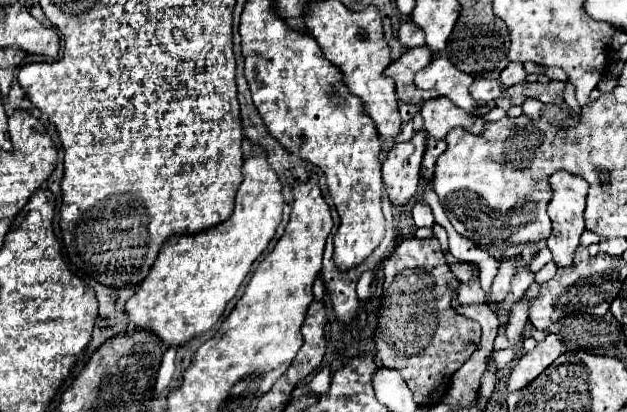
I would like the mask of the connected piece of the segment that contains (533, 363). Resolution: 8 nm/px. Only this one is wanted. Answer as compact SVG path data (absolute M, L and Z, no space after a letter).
M547 334L547 338L543 342L539 342L535 346L535 350L523 354L523 358L517 362L517 366L511 370L509 374L509 382L507 382L507 390L521 390L523 386L527 386L531 380L535 380L551 362L555 362L563 352L565 352L565 344L555 336L555 334Z

